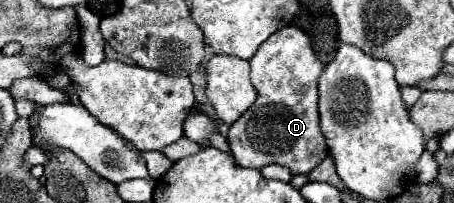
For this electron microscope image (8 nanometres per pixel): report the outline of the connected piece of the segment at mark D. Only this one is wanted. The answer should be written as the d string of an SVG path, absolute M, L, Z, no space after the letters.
M287 25L273 33L249 59L251 63L251 83L257 89L255 103L229 127L229 145L235 161L243 167L255 167L261 169L265 165L277 163L283 167L289 167L295 175L309 173L315 169L325 157L327 157L327 145L325 137L319 129L319 89L317 81L323 71L323 63L317 59L317 55L311 49L309 37L295 25Z

